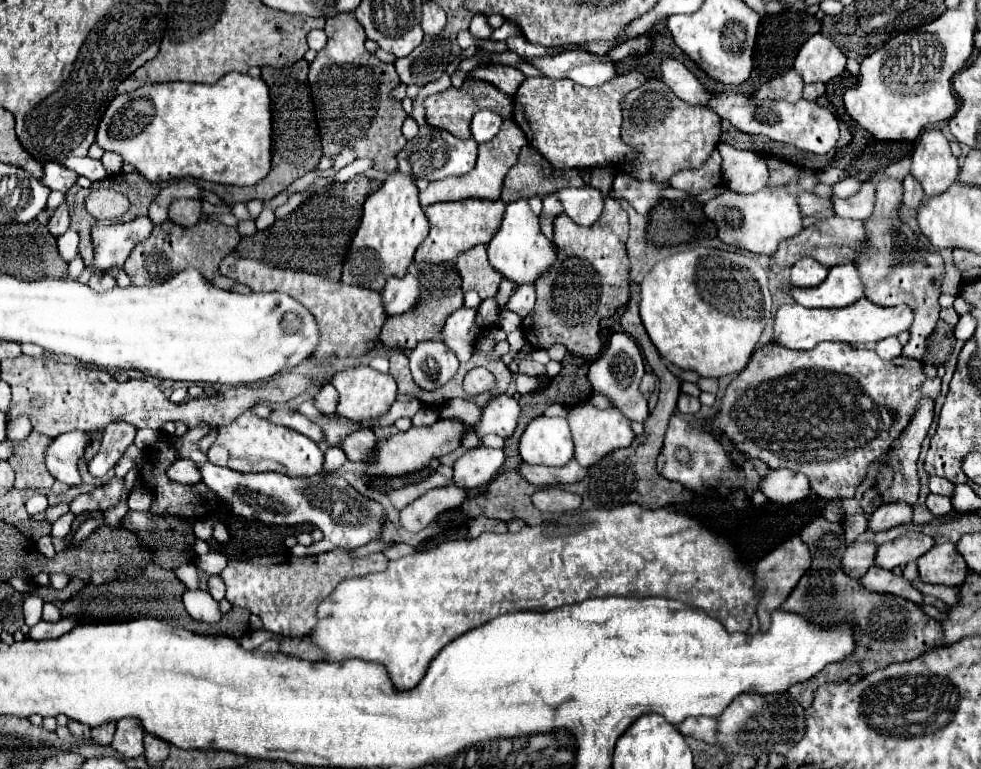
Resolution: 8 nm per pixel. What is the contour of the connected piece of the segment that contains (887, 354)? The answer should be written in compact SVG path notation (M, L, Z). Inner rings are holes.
M879 341L877 343L877 353L883 357L883 359L893 359L893 357L899 357L901 355L901 343L899 341Z

